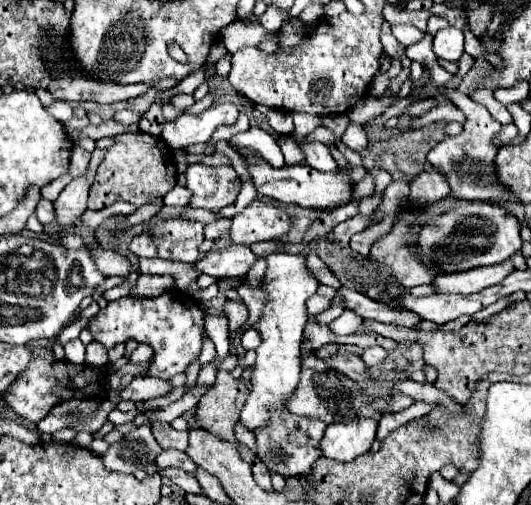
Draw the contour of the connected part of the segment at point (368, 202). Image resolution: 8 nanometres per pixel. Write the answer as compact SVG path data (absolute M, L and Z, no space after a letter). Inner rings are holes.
M378 194L362 199L359 205L359 213L370 216L380 205L382 198L383 194Z

